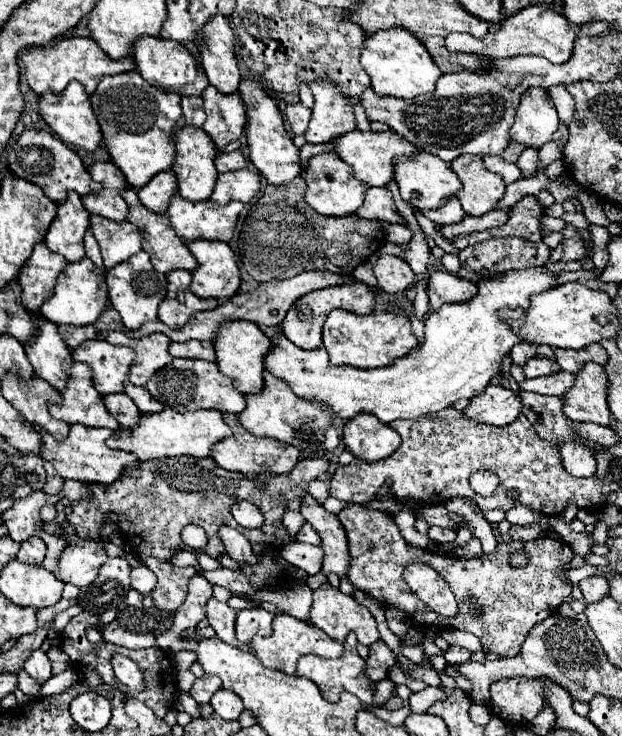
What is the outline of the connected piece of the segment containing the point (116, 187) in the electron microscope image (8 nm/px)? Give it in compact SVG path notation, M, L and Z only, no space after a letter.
M96 162L88 168L90 176L102 184L98 194L88 194L82 198L90 214L110 218L114 222L124 222L128 216L128 206L122 198L122 190L128 188L124 174L112 162Z

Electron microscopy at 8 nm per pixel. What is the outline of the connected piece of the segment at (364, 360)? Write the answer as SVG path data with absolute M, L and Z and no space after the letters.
M332 310L324 322L324 348L328 350L332 366L354 366L354 368L378 368L388 366L396 358L404 358L418 340L412 332L410 320L404 312L382 310L372 314L354 314L348 310Z

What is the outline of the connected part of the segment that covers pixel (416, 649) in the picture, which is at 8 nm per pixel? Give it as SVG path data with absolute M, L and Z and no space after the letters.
M402 644L400 650L414 664L424 664L426 662L426 654L424 654L424 646L422 644L418 644L418 646L406 646L406 644Z

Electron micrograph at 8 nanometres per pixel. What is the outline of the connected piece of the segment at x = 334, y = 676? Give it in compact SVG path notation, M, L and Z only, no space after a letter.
M348 634L348 638L344 640L344 654L340 658L334 658L334 660L324 660L324 658L316 658L316 656L304 656L298 660L298 676L304 676L308 680L312 680L322 696L328 700L328 702L336 702L338 696L344 692L350 692L354 694L356 698L360 698L362 704L370 706L370 708L376 708L376 702L374 702L374 692L376 692L376 682L370 680L366 676L366 660L360 658L358 650L356 650L356 634Z

